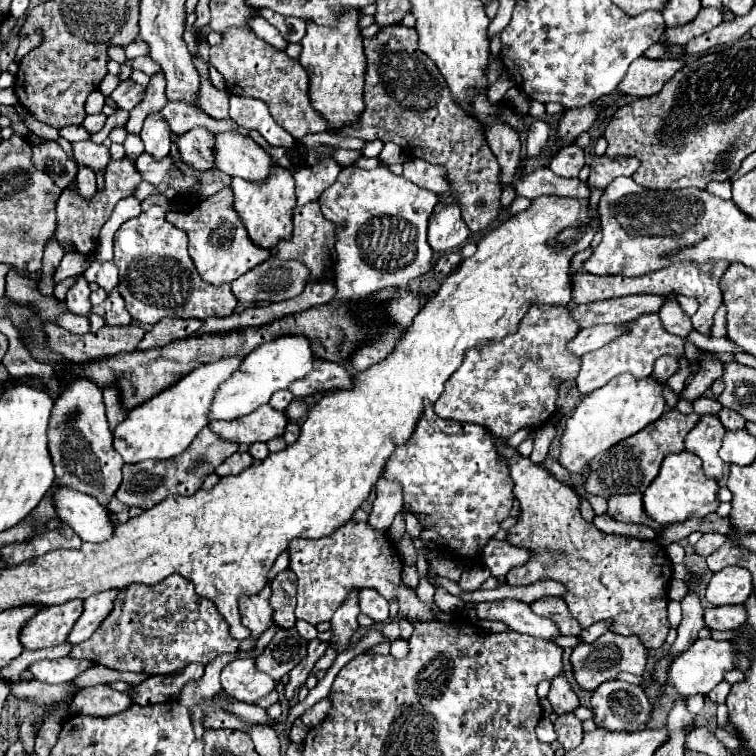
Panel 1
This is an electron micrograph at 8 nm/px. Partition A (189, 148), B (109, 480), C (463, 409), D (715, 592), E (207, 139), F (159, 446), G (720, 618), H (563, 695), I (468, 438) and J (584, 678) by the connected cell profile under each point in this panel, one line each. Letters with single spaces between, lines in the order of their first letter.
A E
B
C
D
F
G
H
I
J

